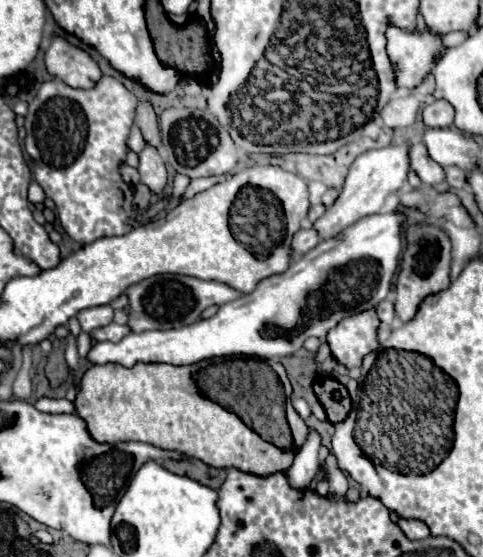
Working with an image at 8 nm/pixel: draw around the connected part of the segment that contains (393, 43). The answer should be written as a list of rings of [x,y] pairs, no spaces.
[[[387,28],[387,54],[397,68],[397,84],[403,88],[415,88],[425,74],[433,68],[433,56],[445,52],[441,48],[441,36],[429,30],[407,34],[405,30]]]

